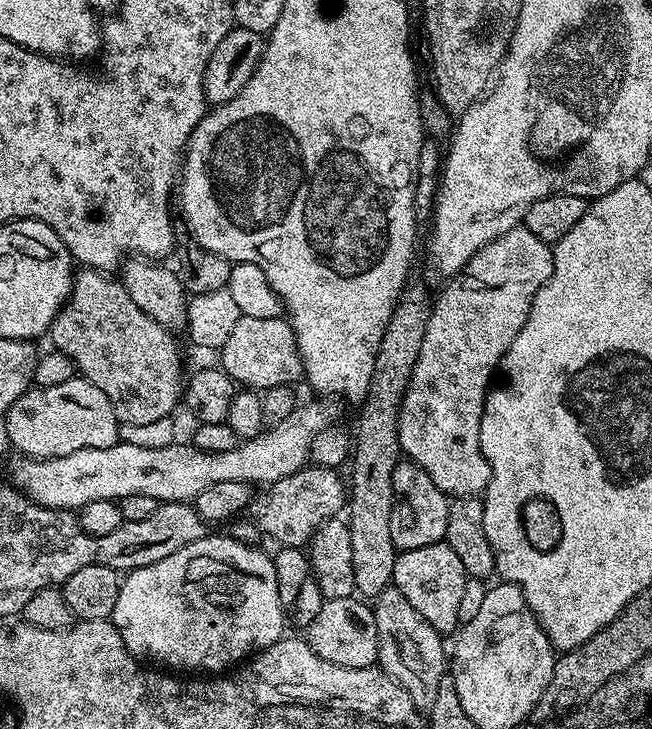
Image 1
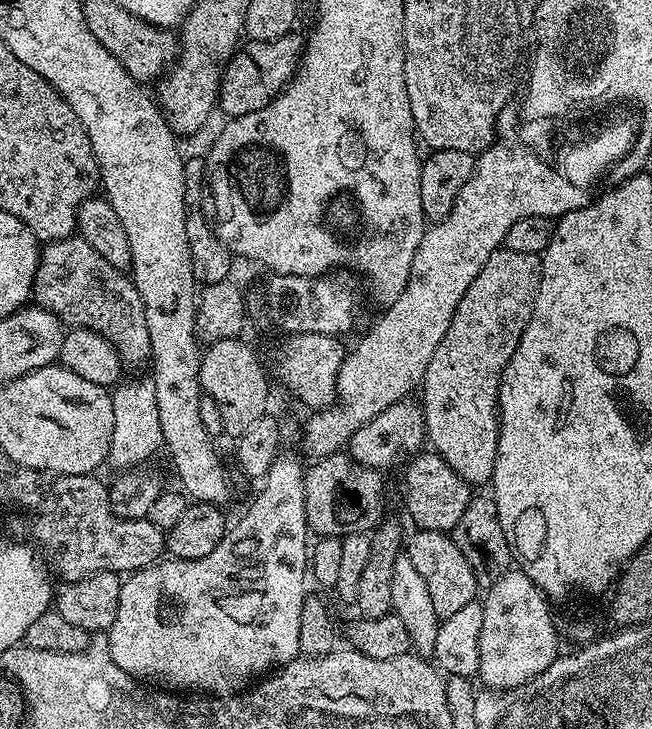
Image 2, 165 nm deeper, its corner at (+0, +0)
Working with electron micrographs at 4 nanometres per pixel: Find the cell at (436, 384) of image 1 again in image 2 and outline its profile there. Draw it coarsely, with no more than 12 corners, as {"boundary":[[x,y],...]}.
{"boundary":[[503,246],[426,366],[427,443],[469,486],[494,474],[500,375],[540,256]]}

